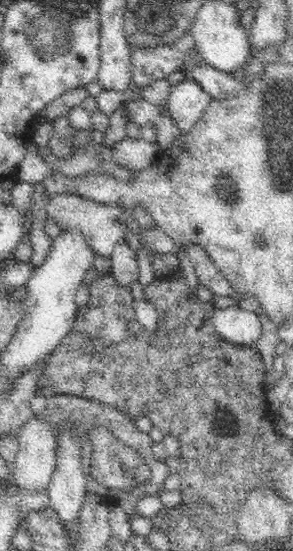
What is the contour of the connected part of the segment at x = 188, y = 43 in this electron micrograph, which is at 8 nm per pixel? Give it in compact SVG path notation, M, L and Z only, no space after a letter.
M186 33L180 41L174 41L172 47L148 47L131 49L133 53L133 84L145 88L156 81L168 78L179 71L188 50L194 46L191 33Z

